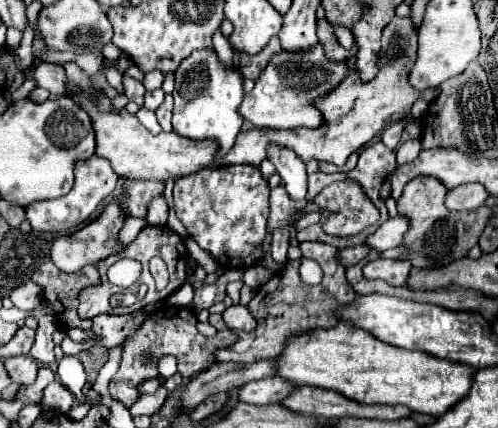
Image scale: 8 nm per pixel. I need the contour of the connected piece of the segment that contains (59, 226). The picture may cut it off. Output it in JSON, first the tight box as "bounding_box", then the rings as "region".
{"bounding_box":[26,156,118,232],"region":[[[92,156],[88,162],[78,162],[76,164],[76,182],[72,190],[56,200],[42,200],[26,206],[26,216],[32,224],[34,230],[38,232],[66,232],[70,228],[80,228],[86,222],[90,222],[90,216],[96,212],[102,200],[106,200],[114,188],[116,188],[118,176],[114,174],[110,162],[106,158]]]}

